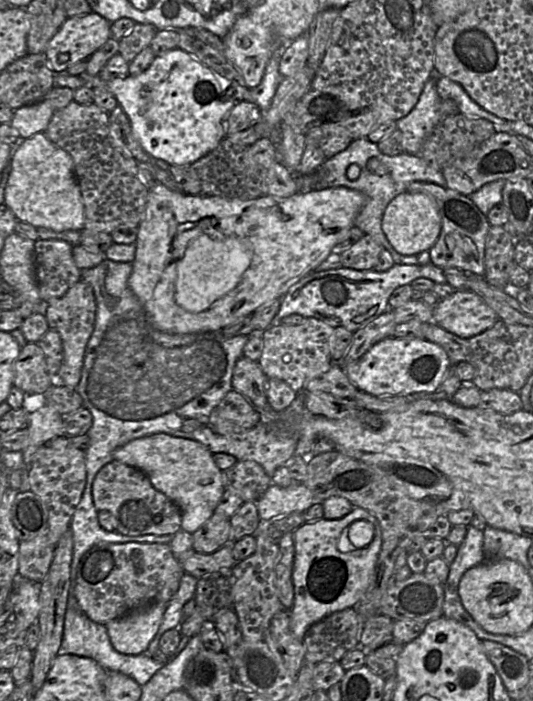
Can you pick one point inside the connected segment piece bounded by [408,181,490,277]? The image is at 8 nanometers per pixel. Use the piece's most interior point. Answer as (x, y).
(461, 244)

